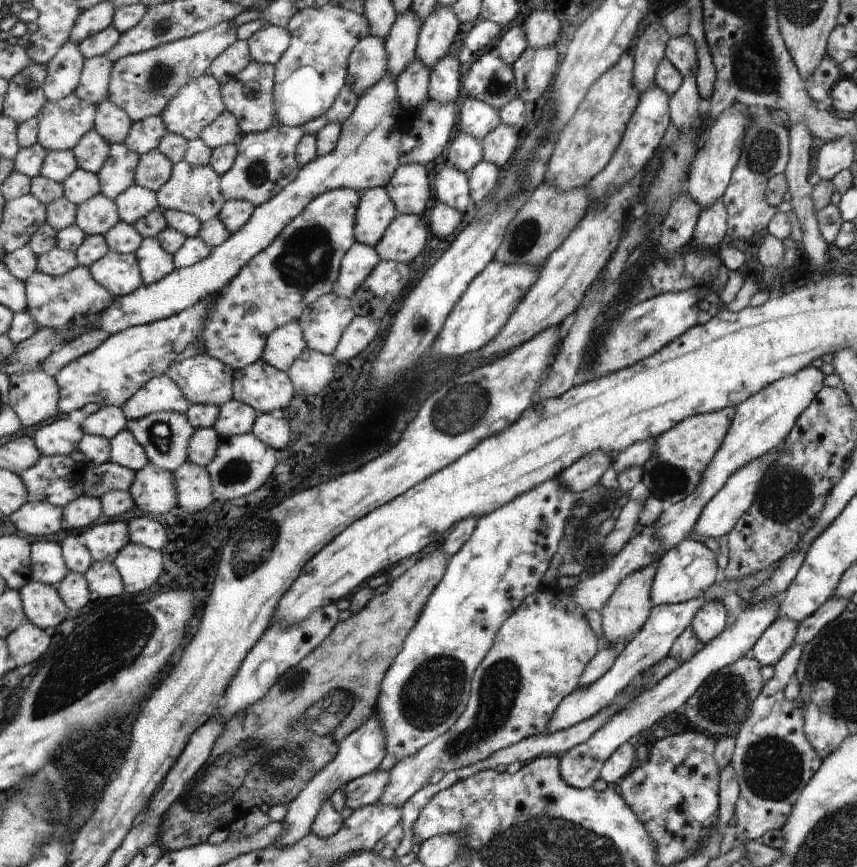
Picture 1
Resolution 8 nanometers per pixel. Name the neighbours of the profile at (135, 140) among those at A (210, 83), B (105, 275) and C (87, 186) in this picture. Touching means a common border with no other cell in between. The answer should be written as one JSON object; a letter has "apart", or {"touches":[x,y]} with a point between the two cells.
{"A":{"touches":[165,123]},"B":"apart","C":"apart"}

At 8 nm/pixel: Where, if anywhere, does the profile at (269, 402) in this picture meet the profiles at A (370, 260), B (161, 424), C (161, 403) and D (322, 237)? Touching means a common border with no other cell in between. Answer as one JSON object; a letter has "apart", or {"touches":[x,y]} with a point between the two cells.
{"A":"apart","B":"apart","C":"apart","D":{"touches":[248,365]}}

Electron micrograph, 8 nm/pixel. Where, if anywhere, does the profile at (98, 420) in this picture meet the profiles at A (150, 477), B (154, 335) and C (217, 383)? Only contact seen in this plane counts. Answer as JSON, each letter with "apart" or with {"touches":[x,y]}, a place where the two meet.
{"A":"apart","B":{"touches":[113,405]},"C":"apart"}

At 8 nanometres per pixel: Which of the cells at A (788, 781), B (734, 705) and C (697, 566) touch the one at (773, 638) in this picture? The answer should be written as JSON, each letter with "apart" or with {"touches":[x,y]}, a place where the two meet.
{"A":{"touches":[783,654]},"B":{"touches":[757,661]},"C":"apart"}

